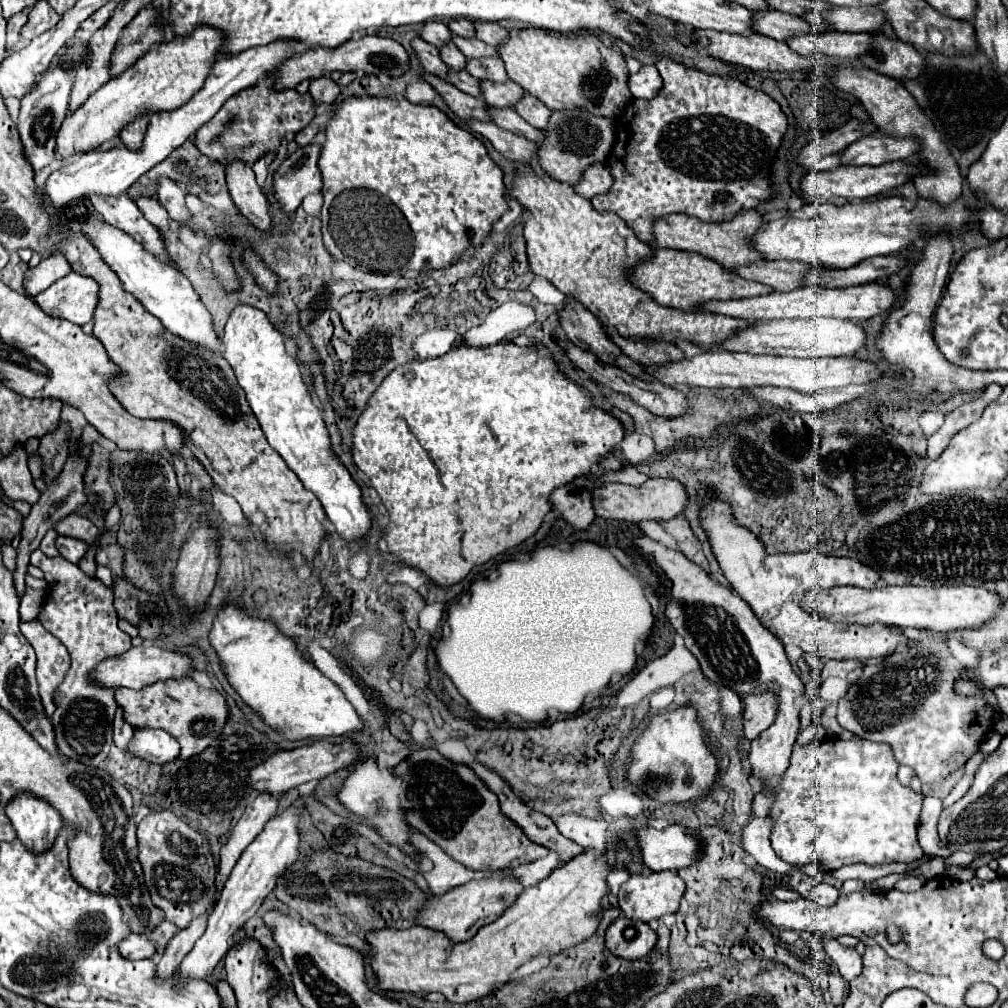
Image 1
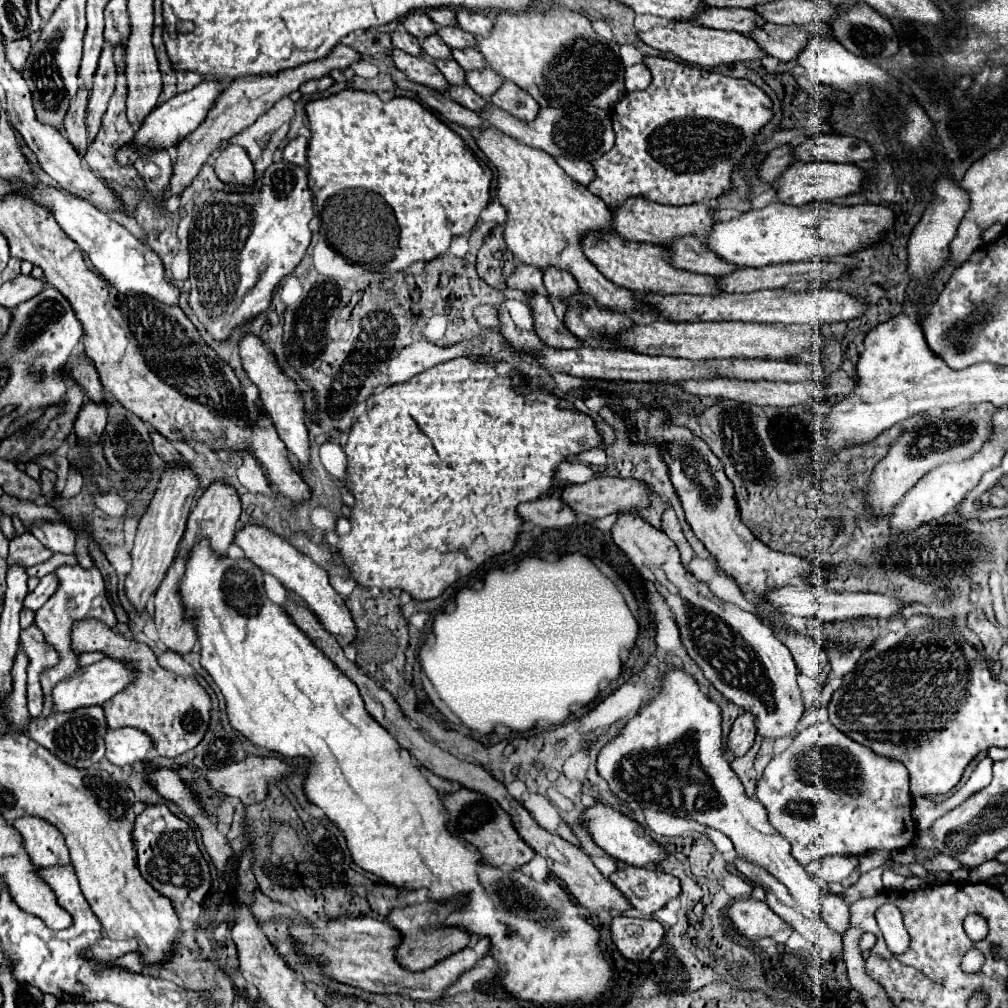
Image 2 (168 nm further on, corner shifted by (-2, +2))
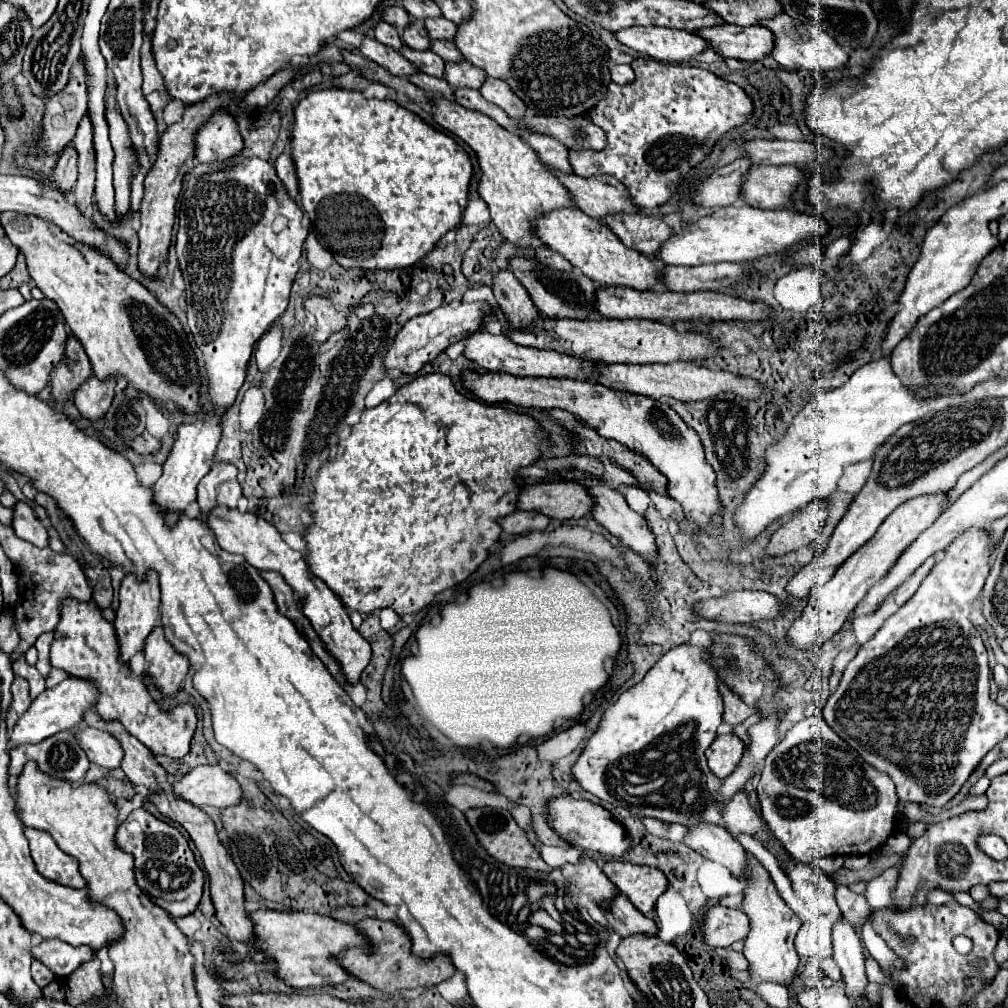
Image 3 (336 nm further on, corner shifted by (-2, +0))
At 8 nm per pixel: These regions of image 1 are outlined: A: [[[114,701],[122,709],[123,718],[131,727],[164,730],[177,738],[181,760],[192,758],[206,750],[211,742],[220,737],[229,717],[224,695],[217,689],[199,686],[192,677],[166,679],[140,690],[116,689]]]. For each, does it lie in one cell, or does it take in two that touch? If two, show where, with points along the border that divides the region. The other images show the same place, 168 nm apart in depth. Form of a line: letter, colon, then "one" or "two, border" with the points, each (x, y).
A: one

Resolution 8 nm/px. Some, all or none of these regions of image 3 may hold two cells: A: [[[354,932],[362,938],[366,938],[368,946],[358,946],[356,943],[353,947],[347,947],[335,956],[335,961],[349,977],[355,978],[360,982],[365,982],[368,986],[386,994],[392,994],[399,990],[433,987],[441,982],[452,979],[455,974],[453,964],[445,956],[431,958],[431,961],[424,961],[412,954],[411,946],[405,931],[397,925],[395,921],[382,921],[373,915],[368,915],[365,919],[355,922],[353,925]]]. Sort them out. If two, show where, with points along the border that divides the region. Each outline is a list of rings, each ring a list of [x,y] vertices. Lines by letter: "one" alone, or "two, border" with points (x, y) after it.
A: one

